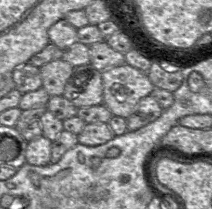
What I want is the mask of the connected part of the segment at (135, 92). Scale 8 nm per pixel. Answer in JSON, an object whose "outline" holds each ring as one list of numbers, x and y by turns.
{"outline":[[127,63,101,72,103,104,112,115,128,118,139,101,154,89,147,72]]}

